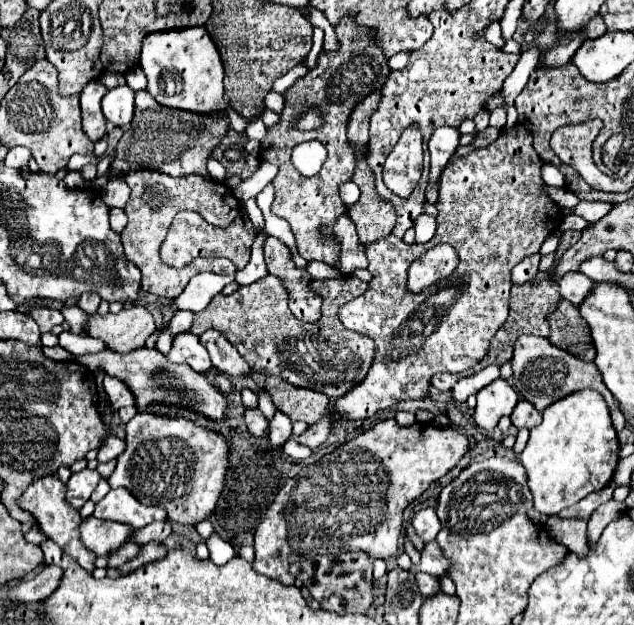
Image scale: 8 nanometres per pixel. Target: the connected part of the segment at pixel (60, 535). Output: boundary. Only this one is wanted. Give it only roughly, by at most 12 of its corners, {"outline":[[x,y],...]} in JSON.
{"outline":[[56,475],[22,497],[40,529],[66,555],[94,573],[96,553],[80,541],[79,511],[64,499]]}

